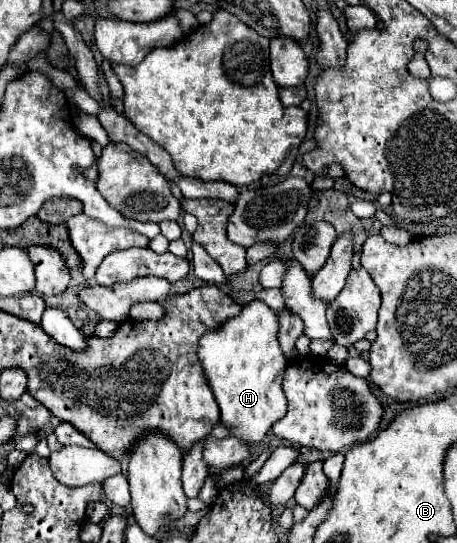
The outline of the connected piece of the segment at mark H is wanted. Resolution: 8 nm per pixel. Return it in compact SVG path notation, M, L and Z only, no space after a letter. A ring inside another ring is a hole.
M254 299L242 307L242 313L228 323L224 323L218 331L210 331L200 339L198 347L198 359L204 367L204 373L208 377L208 385L216 397L216 403L220 407L220 423L228 427L230 435L238 437L246 445L258 445L262 443L264 435L272 429L276 421L280 421L288 407L286 407L286 397L282 391L282 375L288 367L278 339L278 317L270 307L266 307L262 301Z

